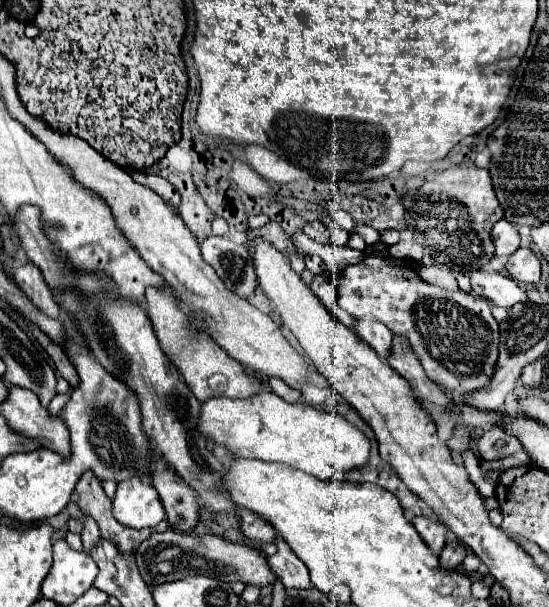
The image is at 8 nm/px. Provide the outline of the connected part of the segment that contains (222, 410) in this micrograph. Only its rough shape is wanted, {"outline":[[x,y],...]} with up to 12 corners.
{"outline":[[261,389],[201,405],[231,455],[321,481],[361,469],[371,443],[335,411]]}

